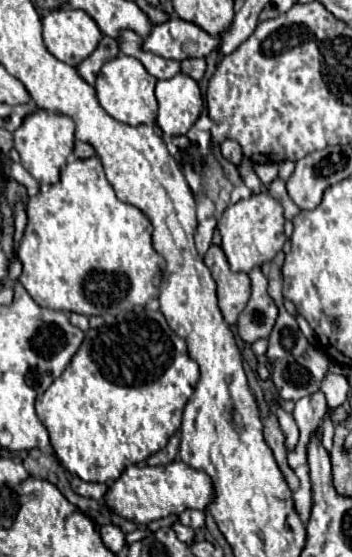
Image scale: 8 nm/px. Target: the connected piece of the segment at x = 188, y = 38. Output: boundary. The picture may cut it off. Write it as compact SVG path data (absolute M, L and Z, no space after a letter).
M171 17L169 21L153 27L145 41L145 49L161 55L163 59L183 61L191 57L207 57L219 47L219 41L221 35L209 35L195 23Z

